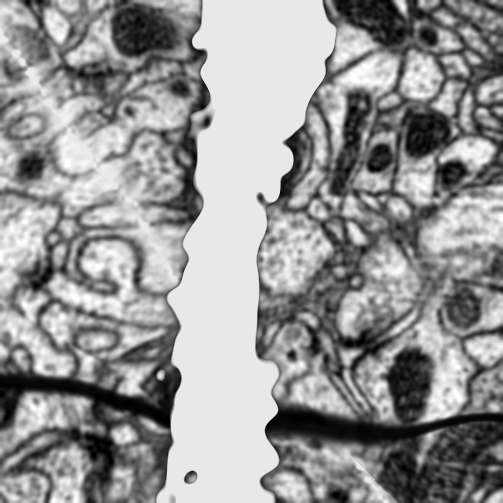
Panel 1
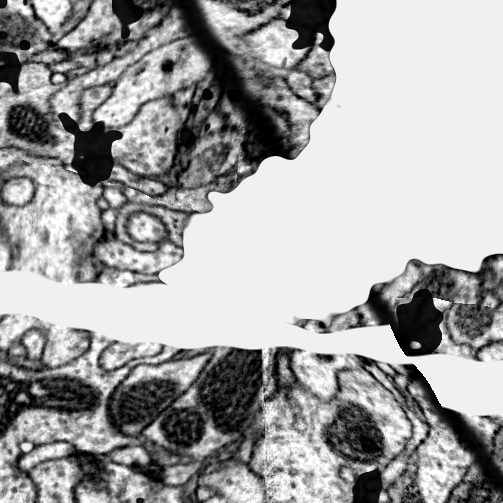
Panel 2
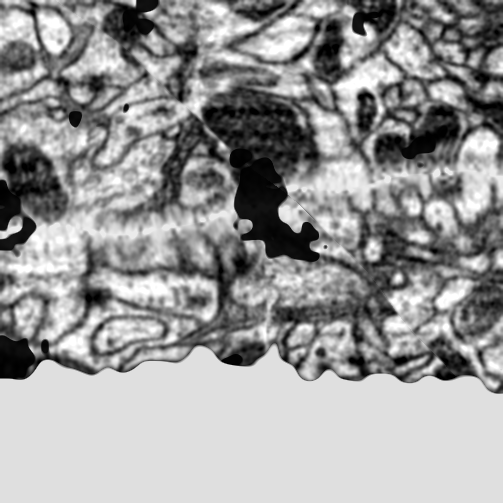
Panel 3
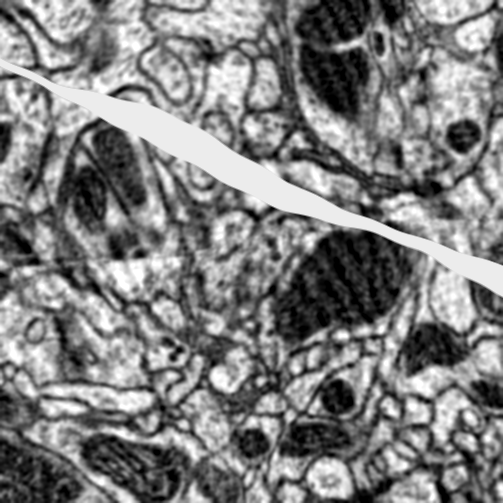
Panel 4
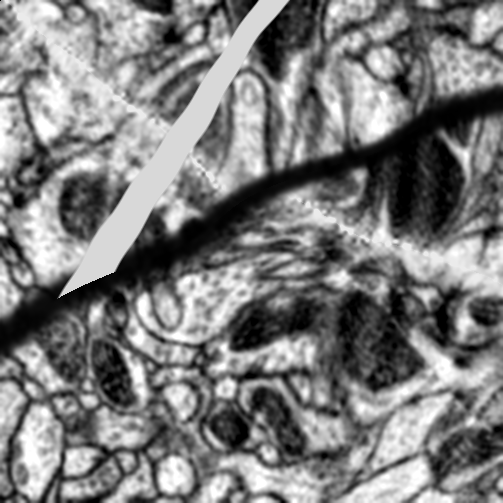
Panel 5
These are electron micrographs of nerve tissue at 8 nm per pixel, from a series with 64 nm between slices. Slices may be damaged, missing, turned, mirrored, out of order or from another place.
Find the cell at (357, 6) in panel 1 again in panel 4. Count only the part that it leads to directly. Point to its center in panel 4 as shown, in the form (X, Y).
(438, 359)

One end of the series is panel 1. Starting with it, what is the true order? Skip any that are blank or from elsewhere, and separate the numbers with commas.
1, 2, 3, 4, 5

